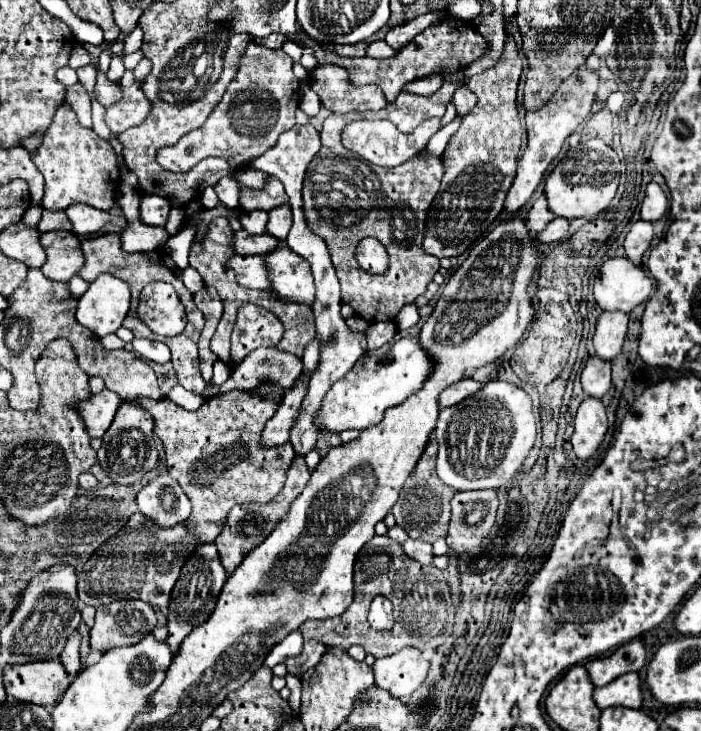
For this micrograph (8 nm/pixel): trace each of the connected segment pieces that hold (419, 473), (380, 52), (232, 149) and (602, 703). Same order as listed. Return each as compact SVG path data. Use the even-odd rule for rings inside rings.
M429 442L419 464L415 466L415 472L409 476L407 484L403 486L403 492L399 494L399 500L395 508L391 510L397 524L405 528L409 538L413 540L423 540L423 542L435 542L437 538L443 538L447 534L447 524L451 516L451 506L449 500L453 498L453 488L443 484L435 472L435 460L437 460L437 444Z
M377 40L367 46L367 56L371 56L371 58L391 58L395 54L397 52L393 52L385 40Z
M251 42L241 58L237 76L207 122L201 128L181 136L177 144L159 148L157 162L171 172L187 172L201 162L201 158L219 156L225 158L233 170L247 168L255 158L273 148L277 138L295 124L299 80L295 78L291 66L293 60L283 50L267 50Z
M627 672L619 678L615 678L611 684L599 686L593 692L595 704L605 710L609 706L629 706L629 708L641 708L643 692L641 692L641 678L637 672Z

